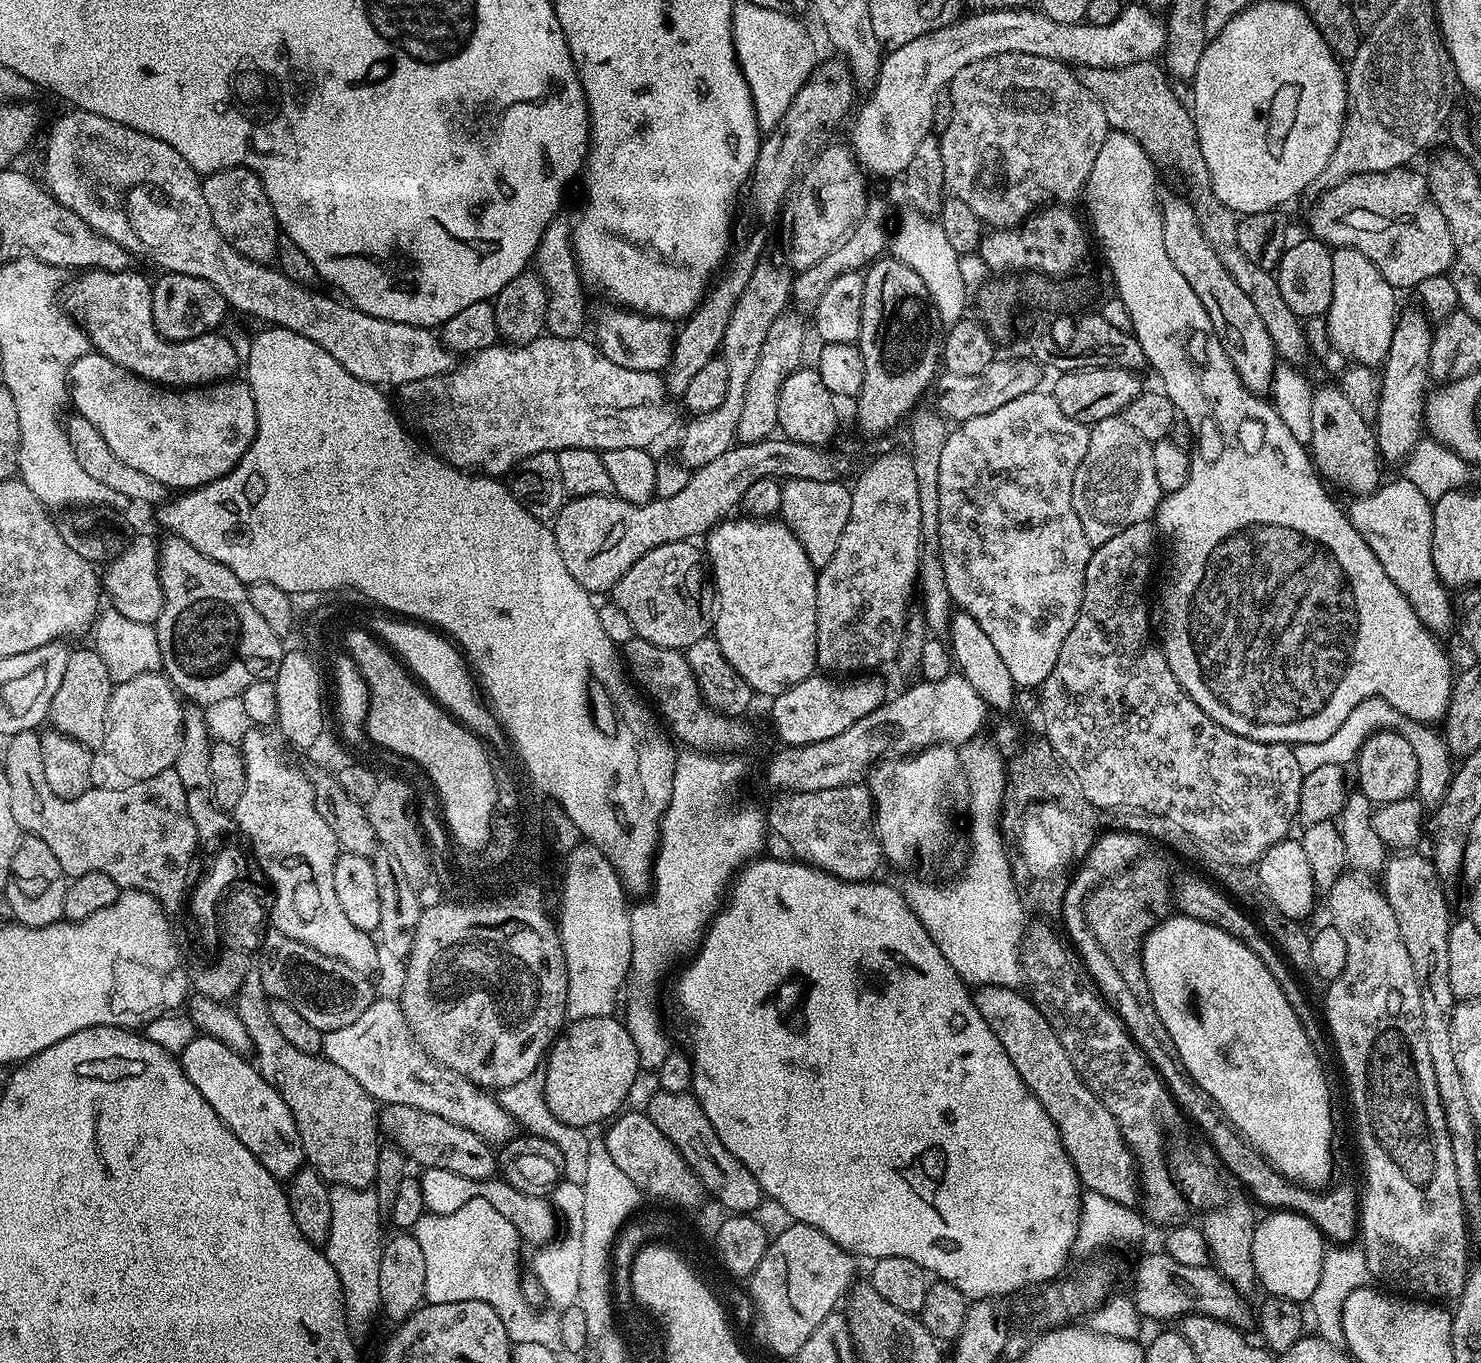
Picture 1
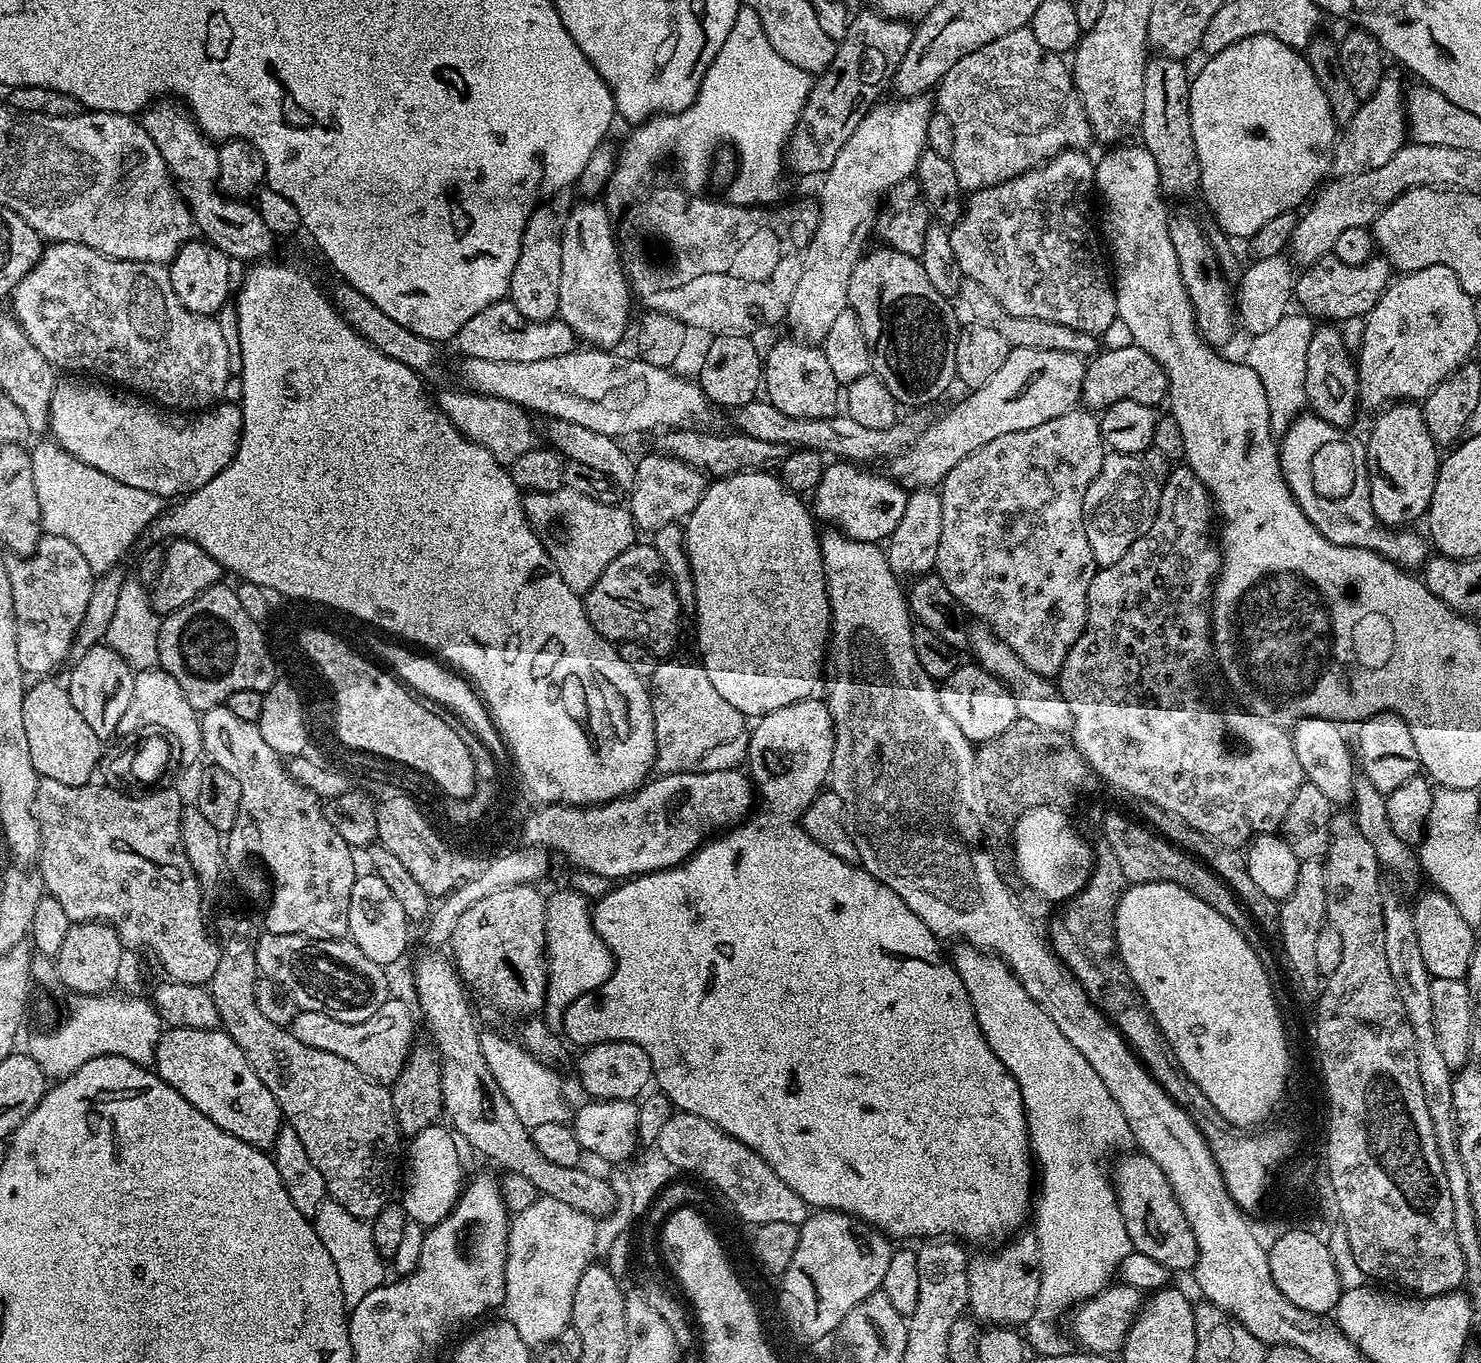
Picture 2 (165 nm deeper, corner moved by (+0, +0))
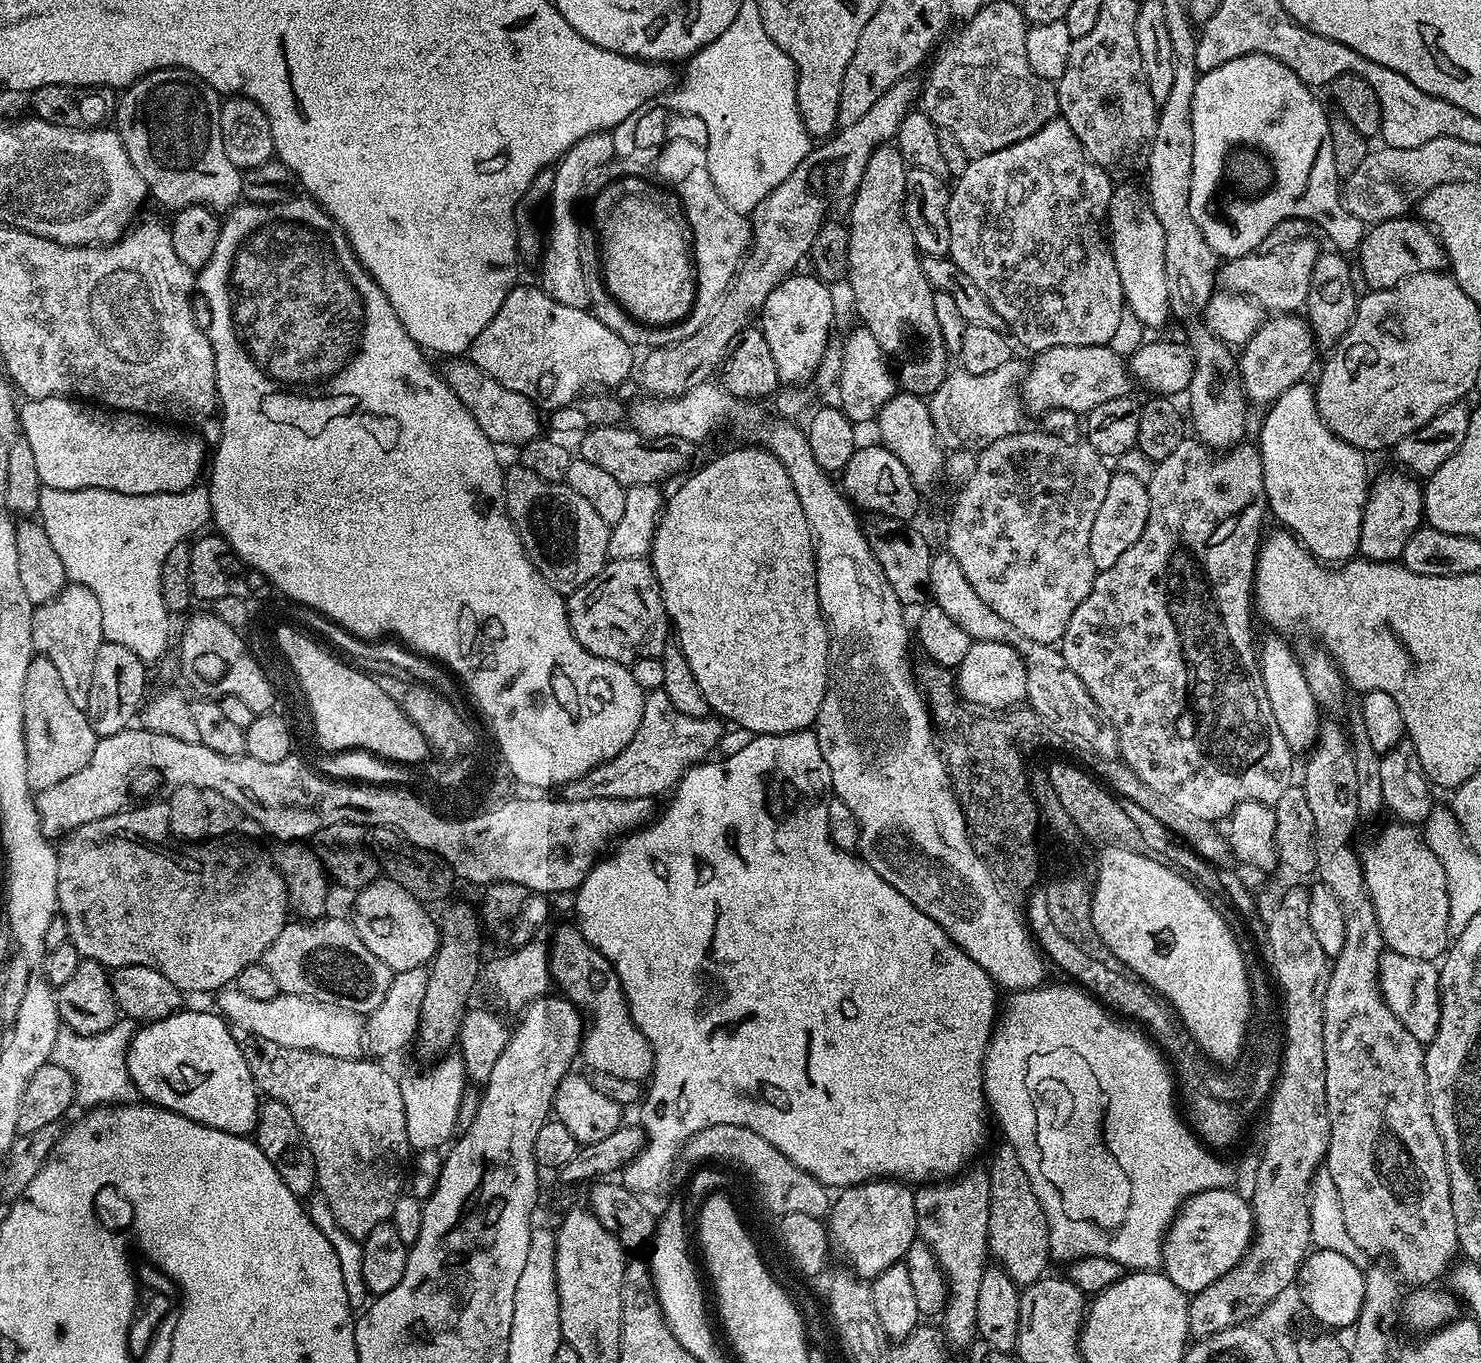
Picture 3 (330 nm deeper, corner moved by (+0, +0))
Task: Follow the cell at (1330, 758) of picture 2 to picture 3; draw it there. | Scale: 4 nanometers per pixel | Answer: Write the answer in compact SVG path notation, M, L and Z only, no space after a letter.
M1268 634L1258 648L1261 676L1265 682L1266 695L1270 700L1269 712L1272 723L1282 730L1282 738L1291 746L1293 753L1300 754L1311 749L1322 723L1322 709L1316 703L1314 694L1310 694L1310 685L1306 683L1306 674L1302 670L1297 653L1287 644L1280 634Z

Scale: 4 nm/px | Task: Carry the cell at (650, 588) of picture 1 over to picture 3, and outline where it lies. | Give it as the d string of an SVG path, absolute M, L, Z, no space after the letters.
M626 558L625 560L609 560L603 570L586 586L567 597L568 621L572 627L574 638L590 654L598 658L613 660L616 664L631 665L634 657L664 655L664 647L670 642L670 621L668 611L664 609L664 599L656 581L656 575L647 559Z

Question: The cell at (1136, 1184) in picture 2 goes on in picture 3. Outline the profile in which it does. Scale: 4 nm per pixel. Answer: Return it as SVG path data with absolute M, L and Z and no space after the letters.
M1231 1187L1215 1188L1189 1196L1164 1234L1162 1271L1186 1294L1201 1292L1210 1282L1218 1282L1222 1274L1238 1266L1254 1243L1252 1205L1232 1191Z

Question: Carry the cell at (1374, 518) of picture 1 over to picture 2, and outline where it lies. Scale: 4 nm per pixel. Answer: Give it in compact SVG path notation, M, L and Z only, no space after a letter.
M1304 412L1297 416L1295 421L1291 423L1287 432L1281 437L1279 450L1280 450L1280 468L1283 470L1284 480L1288 484L1288 488L1292 492L1292 496L1298 502L1300 509L1306 514L1308 518L1311 520L1311 524L1315 526L1320 533L1323 534L1324 537L1327 538L1328 541L1334 542L1336 545L1344 545L1350 546L1351 548L1360 548L1360 549L1370 549L1373 552L1378 553L1380 556L1386 557L1393 564L1403 567L1408 570L1414 570L1418 567L1421 567L1428 558L1428 553L1426 554L1426 550L1428 551L1427 543L1416 534L1408 531L1412 530L1397 530L1394 528L1386 527L1385 525L1381 525L1380 520L1377 518L1374 510L1373 503L1370 502L1370 494L1369 494L1369 480L1368 480L1368 466L1367 466L1367 447L1365 443L1360 439L1360 441L1350 435L1348 435L1347 431L1344 431L1341 428L1335 427L1333 424L1326 422L1320 416L1316 415L1312 412Z

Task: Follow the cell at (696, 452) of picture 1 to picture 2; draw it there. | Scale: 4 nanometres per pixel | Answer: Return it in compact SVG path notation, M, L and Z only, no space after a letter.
M655 454L656 456L639 457L636 460L636 483L631 485L632 504L630 511L637 529L655 533L656 529L670 522L687 517L704 497L706 487L705 473L699 468L679 460L677 456Z

